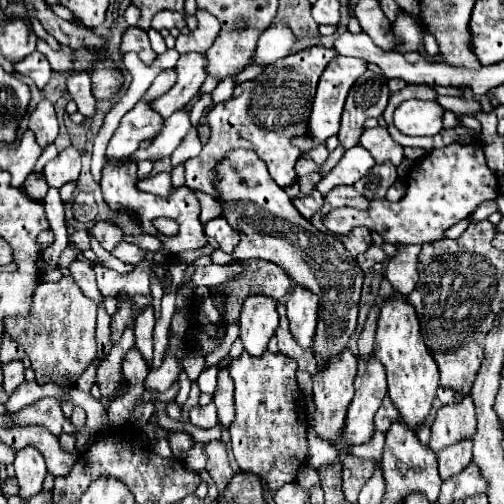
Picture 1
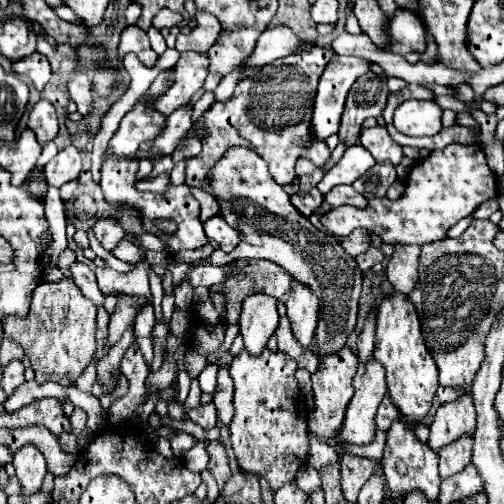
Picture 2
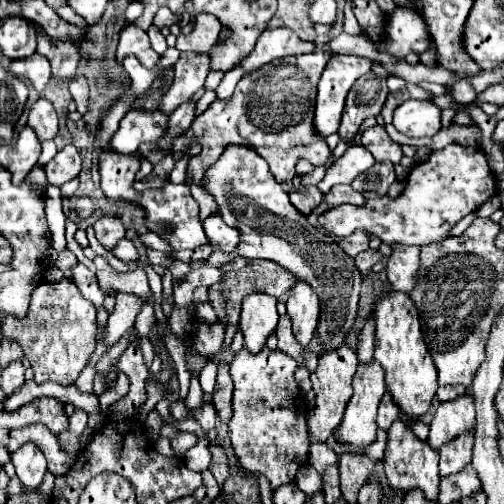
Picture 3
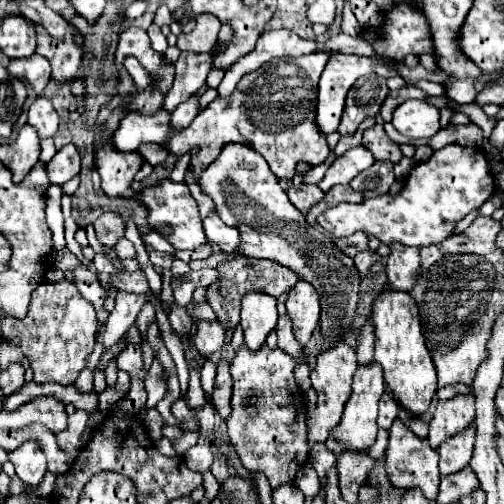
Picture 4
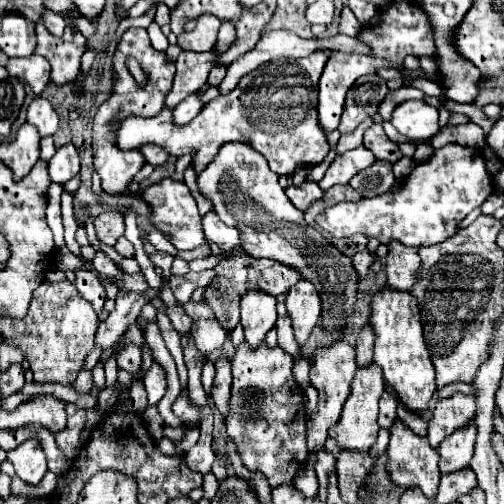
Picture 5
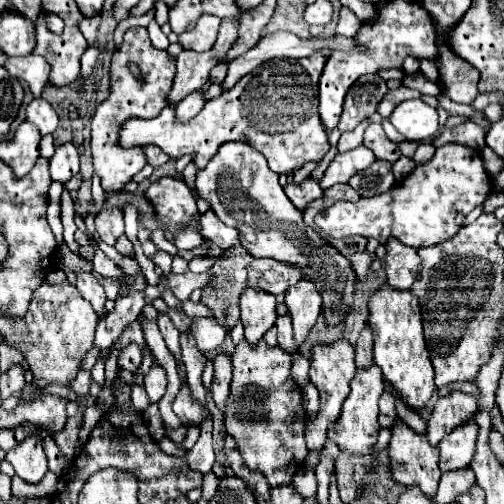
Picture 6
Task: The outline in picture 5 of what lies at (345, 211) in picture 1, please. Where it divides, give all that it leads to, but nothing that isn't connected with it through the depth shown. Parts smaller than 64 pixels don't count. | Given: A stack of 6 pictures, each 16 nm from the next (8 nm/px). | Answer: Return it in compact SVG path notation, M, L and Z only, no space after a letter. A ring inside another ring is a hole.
M446 144L434 152L430 162L418 164L400 188L388 190L384 196L362 198L358 202L338 202L326 208L316 216L316 224L328 232L332 238L346 238L352 234L364 234L366 238L376 238L380 244L388 244L388 240L400 240L406 246L432 246L452 238L458 232L458 224L470 214L476 206L480 206L494 192L494 180L484 166L482 152L476 148L466 148L460 144Z

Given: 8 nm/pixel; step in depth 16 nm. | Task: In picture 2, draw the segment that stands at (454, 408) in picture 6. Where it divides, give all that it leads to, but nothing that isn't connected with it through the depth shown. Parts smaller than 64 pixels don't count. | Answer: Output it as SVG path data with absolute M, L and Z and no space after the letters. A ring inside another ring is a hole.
M462 394L454 402L440 404L434 422L430 424L428 446L438 452L442 446L458 440L462 434L474 434L476 412L470 394Z

